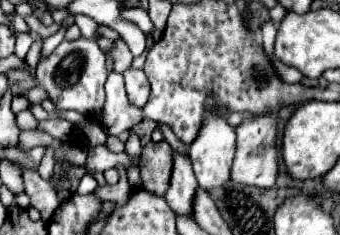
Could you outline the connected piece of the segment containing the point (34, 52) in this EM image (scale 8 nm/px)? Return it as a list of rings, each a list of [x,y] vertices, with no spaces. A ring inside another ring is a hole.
[[[42,38],[35,39],[25,58],[30,67],[29,73],[34,80],[36,80],[36,67],[41,57],[42,44]]]

